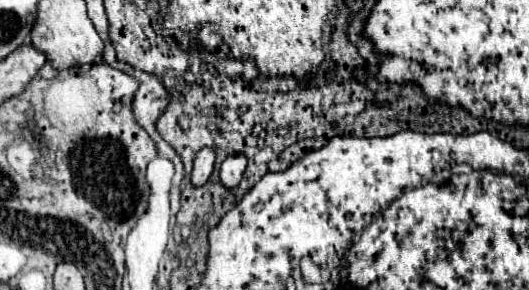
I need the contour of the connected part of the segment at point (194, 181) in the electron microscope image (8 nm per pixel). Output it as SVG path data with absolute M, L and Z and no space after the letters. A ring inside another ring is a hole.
M205 147L197 153L195 163L193 163L193 171L191 171L191 185L193 187L201 187L209 179L211 171L213 171L213 163L215 163L213 149Z

